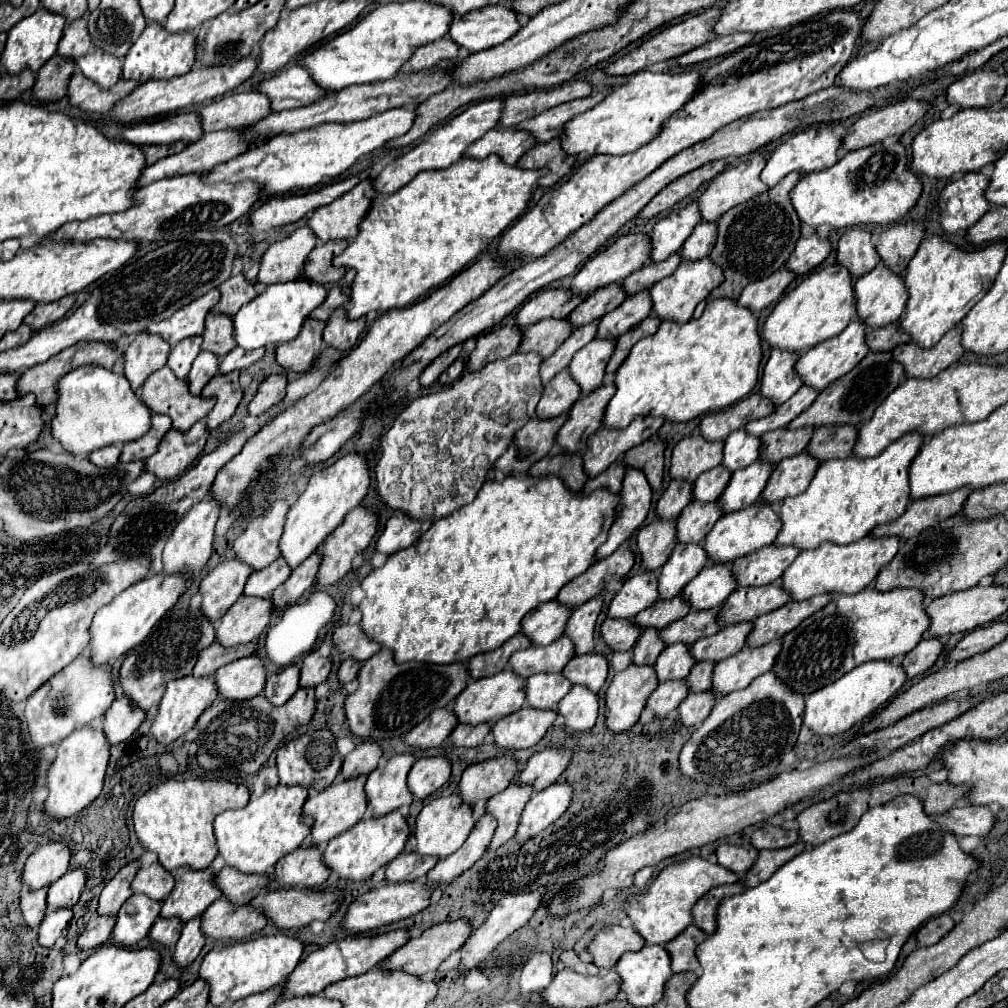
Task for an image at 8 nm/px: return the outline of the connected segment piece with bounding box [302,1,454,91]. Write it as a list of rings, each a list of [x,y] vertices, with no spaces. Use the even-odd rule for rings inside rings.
[[[410,1],[410,3],[386,3],[370,11],[360,23],[356,23],[352,29],[340,33],[338,37],[330,39],[322,47],[314,49],[310,55],[302,59],[302,65],[312,73],[314,81],[330,91],[340,91],[352,85],[364,85],[364,83],[376,83],[376,81],[386,81],[396,77],[400,67],[412,57],[412,53],[420,45],[428,45],[432,41],[438,41],[448,35],[448,25],[452,25],[454,13],[448,7],[442,5],[432,5],[430,1]]]

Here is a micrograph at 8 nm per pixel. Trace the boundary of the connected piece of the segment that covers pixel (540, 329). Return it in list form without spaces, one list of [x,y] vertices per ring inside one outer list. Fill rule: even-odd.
[[[544,319],[540,323],[530,325],[522,333],[522,341],[518,345],[518,353],[540,353],[542,359],[548,359],[560,343],[568,339],[572,333],[572,327],[568,319]]]

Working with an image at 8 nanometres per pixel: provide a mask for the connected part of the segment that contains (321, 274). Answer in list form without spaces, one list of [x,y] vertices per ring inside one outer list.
[[[326,241],[324,245],[318,243],[314,251],[308,255],[304,263],[304,277],[322,285],[336,283],[340,277],[344,277],[346,269],[344,267],[334,267],[332,259],[340,255],[348,247],[348,241]]]

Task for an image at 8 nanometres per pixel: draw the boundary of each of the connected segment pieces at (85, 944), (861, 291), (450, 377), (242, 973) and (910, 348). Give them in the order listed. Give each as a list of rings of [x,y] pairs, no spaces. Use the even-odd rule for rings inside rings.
[[[92,915],[92,919],[88,921],[88,927],[84,929],[84,933],[78,937],[78,949],[80,951],[90,951],[90,949],[98,949],[102,947],[112,933],[112,925],[116,921],[116,915],[112,917],[100,917],[100,915]]]
[[[878,263],[868,275],[854,283],[854,305],[858,319],[872,329],[896,323],[906,305],[908,293],[902,277],[894,275],[888,267]]]
[[[458,357],[458,359],[440,375],[438,381],[440,381],[442,385],[450,385],[450,383],[454,383],[462,373],[464,373],[464,359]]]
[[[268,935],[242,943],[214,947],[202,961],[198,977],[210,987],[210,1003],[214,1007],[228,1007],[230,1003],[244,999],[248,995],[256,995],[268,991],[280,983],[294,971],[300,961],[304,945],[288,935]]]
[[[960,327],[952,329],[952,333],[946,333],[932,349],[920,349],[916,343],[906,343],[892,351],[892,357],[904,367],[906,377],[930,379],[964,355],[960,345],[960,331]]]

